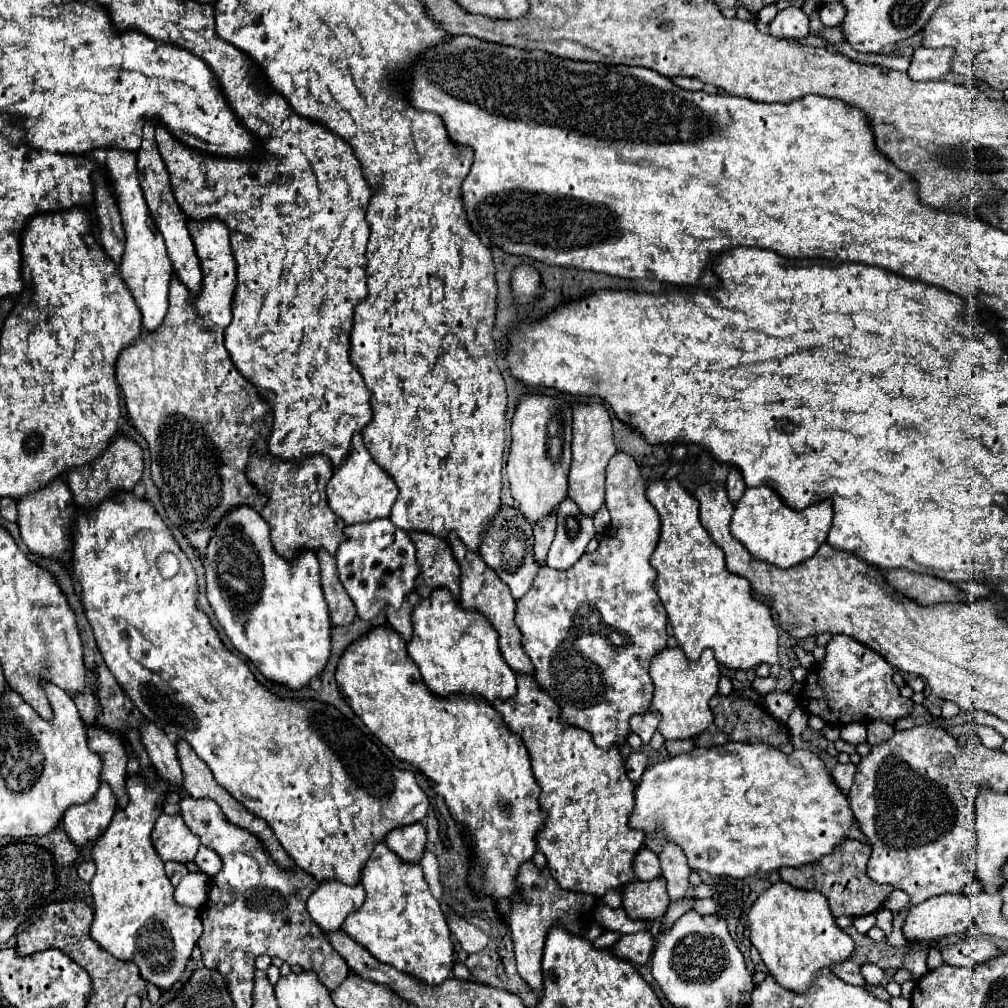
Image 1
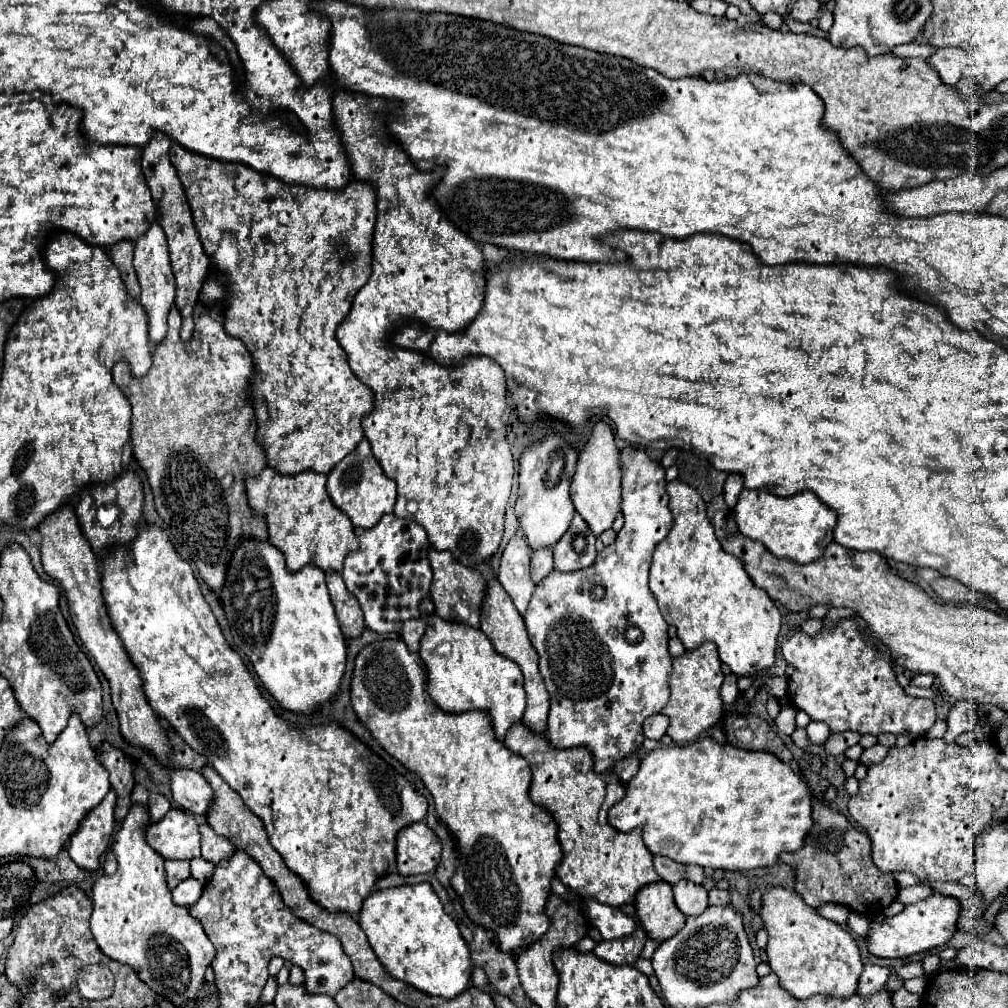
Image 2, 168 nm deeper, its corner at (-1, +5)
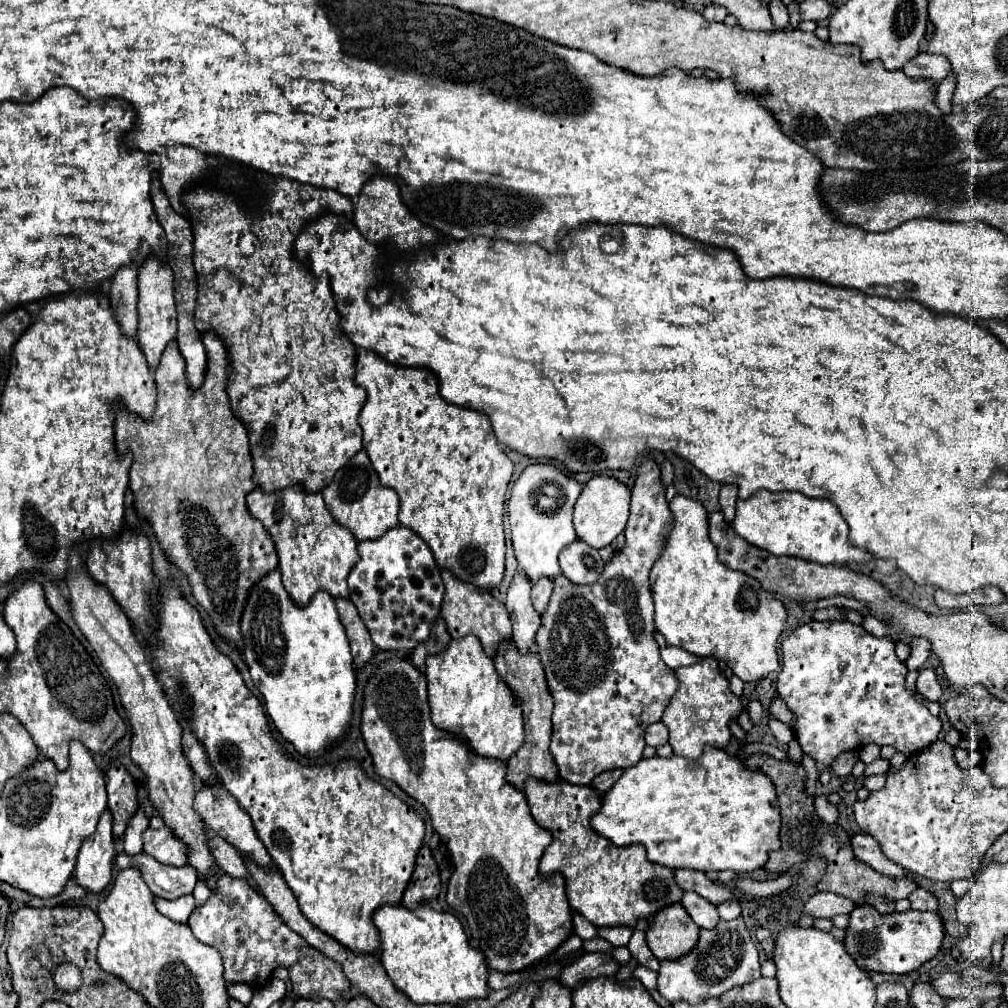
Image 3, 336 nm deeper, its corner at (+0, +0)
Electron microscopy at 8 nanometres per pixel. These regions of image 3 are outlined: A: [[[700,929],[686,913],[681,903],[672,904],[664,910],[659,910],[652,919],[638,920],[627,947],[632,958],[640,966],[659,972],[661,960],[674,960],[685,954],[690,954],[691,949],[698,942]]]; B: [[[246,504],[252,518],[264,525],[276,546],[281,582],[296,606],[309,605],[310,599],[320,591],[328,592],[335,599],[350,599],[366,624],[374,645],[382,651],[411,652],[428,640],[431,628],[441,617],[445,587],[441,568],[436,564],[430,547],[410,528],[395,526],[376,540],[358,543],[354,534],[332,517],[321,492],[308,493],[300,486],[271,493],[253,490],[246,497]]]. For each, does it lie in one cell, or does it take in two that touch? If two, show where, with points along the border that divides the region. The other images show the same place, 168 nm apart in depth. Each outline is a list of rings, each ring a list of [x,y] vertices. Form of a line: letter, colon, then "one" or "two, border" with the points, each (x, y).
A: two, border (651, 919), (646, 931), (646, 943), (659, 961)
B: two, border (358, 543), (356, 547), (358, 559), (346, 578), (349, 598)

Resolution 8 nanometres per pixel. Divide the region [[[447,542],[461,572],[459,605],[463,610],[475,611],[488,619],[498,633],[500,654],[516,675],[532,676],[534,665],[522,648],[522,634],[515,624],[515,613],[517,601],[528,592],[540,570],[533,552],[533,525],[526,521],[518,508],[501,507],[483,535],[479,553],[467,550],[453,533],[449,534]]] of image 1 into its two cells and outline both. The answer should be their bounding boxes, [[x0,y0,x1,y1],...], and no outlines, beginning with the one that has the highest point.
[[479,507,540,601],[447,533,535,676]]

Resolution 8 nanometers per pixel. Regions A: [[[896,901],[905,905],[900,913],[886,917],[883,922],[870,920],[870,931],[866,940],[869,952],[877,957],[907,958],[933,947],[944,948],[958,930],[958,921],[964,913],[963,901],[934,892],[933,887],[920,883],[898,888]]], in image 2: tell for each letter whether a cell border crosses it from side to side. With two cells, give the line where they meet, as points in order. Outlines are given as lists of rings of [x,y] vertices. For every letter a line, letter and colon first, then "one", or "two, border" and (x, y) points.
A: two, border (934, 892), (929, 896), (905, 905)

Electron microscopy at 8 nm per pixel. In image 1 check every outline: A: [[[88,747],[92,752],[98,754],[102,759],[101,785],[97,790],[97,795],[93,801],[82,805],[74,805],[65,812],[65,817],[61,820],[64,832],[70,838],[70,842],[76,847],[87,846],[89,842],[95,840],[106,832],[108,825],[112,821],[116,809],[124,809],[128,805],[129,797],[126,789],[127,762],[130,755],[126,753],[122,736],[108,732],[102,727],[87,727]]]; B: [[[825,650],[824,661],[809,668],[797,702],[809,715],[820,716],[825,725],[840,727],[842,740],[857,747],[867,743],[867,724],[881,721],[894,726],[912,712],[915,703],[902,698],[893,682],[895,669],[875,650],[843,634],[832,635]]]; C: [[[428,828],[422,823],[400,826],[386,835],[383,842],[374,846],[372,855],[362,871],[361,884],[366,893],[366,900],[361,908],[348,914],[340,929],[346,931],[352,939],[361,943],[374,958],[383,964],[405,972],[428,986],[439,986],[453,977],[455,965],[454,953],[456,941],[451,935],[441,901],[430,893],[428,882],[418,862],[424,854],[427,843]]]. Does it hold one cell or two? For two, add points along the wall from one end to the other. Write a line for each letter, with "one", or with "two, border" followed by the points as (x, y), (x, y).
A: two, border (101, 781), (103, 780), (111, 789), (117, 808)
B: two, border (866, 725), (863, 722), (853, 722), (840, 727)
C: two, border (385, 841), (385, 845), (399, 859), (417, 863)

